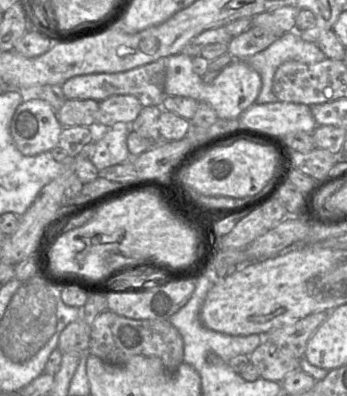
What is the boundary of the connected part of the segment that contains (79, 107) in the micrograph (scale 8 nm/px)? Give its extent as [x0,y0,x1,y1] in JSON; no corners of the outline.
[56,100,100,129]

